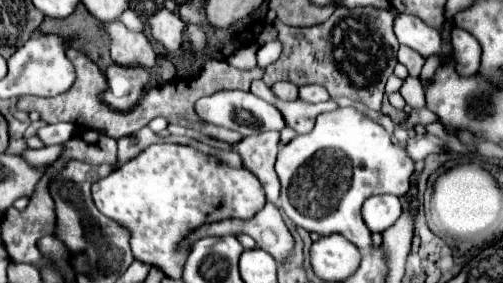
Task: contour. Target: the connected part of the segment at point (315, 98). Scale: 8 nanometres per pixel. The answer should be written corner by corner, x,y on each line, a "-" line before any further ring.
309,84
309,86
301,86
301,88
299,88
299,98
305,100
305,102
315,104
315,102
325,102
325,100
329,100
329,94
327,94
327,90
325,90
323,86

